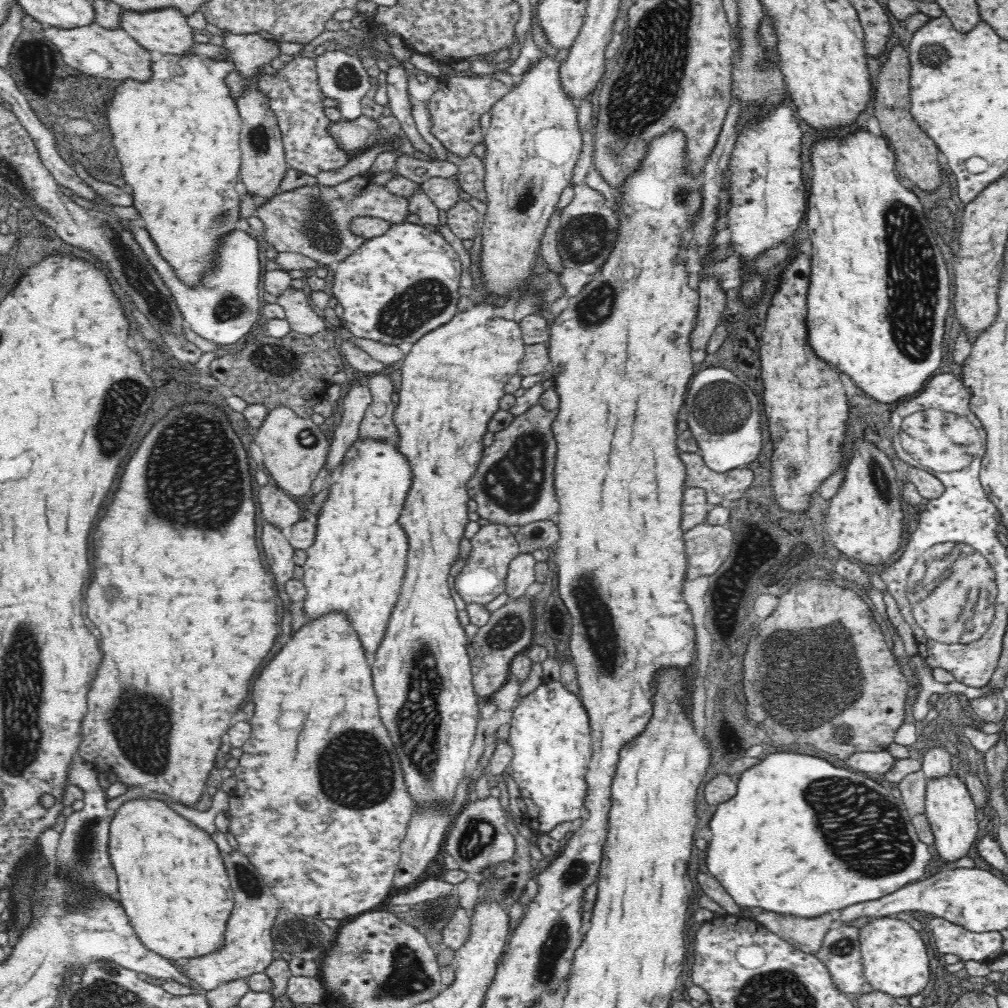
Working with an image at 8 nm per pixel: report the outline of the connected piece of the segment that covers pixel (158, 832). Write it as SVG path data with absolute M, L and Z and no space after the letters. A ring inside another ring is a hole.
M146 797L126 800L112 813L109 826L108 850L118 874L119 900L142 944L177 963L219 949L224 942L224 931L235 900L223 854L211 835L176 814L165 801Z

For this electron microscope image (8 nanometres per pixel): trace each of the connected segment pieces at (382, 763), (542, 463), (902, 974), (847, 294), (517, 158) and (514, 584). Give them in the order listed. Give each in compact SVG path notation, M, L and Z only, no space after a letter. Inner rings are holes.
M338 611L327 612L308 622L294 633L292 640L262 668L260 676L252 684L254 692L254 716L250 718L251 735L241 746L243 754L239 764L234 768L236 786L230 792L229 807L226 816L229 820L230 831L238 841L239 851L248 858L253 867L267 882L274 898L297 915L316 917L317 919L353 918L360 913L371 911L390 894L394 874L401 859L401 843L413 813L414 801L408 793L406 779L400 768L400 760L396 756L394 744L388 736L388 730L382 724L379 713L379 701L374 690L370 659L360 643L360 638L354 631L350 620Z
M538 402L524 414L514 417L506 428L494 433L493 444L485 447L476 472L467 482L468 494L478 504L477 513L481 518L486 518L492 524L508 527L550 520L554 514L559 514L559 502L554 488L557 444L551 429L556 415L557 410L546 410Z
M878 917L868 920L858 929L863 973L868 983L876 990L890 996L914 996L922 992L930 980L930 956L926 945L914 927L904 920Z
M856 128L850 130L846 136L830 136L828 140L818 140L812 144L812 178L811 190L807 192L807 231L812 244L811 273L807 292L807 331L810 346L814 353L826 361L830 367L839 368L848 374L855 382L859 392L866 394L884 404L899 402L904 396L919 393L926 381L934 376L942 362L942 338L944 338L944 324L950 310L950 276L940 248L934 240L934 234L928 228L923 206L918 196L900 184L896 178L895 153L889 144L889 139L875 136L868 129Z
M545 54L542 59L532 63L524 76L516 79L519 85L512 87L489 112L490 129L484 134L486 154L483 158L488 210L484 226L480 229L480 269L485 279L485 289L490 294L507 298L512 290L518 290L518 295L525 291L537 256L540 255L542 235L557 210L562 191L572 180L574 167L581 154L583 136L580 133L577 107L562 87L558 69L561 62L559 58Z
M520 553L512 560L508 574L507 586L505 593L508 594L510 600L518 600L525 596L527 588L535 582L534 567L536 560L533 553Z

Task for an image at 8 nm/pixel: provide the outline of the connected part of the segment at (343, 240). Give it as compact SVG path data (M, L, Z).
M364 170L358 175L336 186L303 186L288 192L274 194L263 205L257 205L254 216L264 223L263 238L280 252L298 252L316 260L318 263L333 266L348 258L366 239L352 233L349 224L357 217L377 217L390 224L404 223L409 215L409 200L404 196L390 194L386 185L378 185L373 176Z

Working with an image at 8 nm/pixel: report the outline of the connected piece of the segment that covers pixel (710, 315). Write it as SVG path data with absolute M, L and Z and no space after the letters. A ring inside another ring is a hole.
M716 277L701 278L698 285L698 314L692 330L692 348L705 350L708 341L721 320L720 314L726 308L726 291L720 287Z

